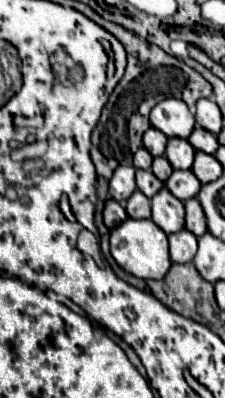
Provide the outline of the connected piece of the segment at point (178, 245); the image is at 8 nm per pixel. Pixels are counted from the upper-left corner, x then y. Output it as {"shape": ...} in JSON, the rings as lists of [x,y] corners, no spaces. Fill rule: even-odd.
{"shape":[[[187,230],[169,234],[169,252],[171,252],[171,260],[177,264],[191,262],[197,252],[197,236]]]}

